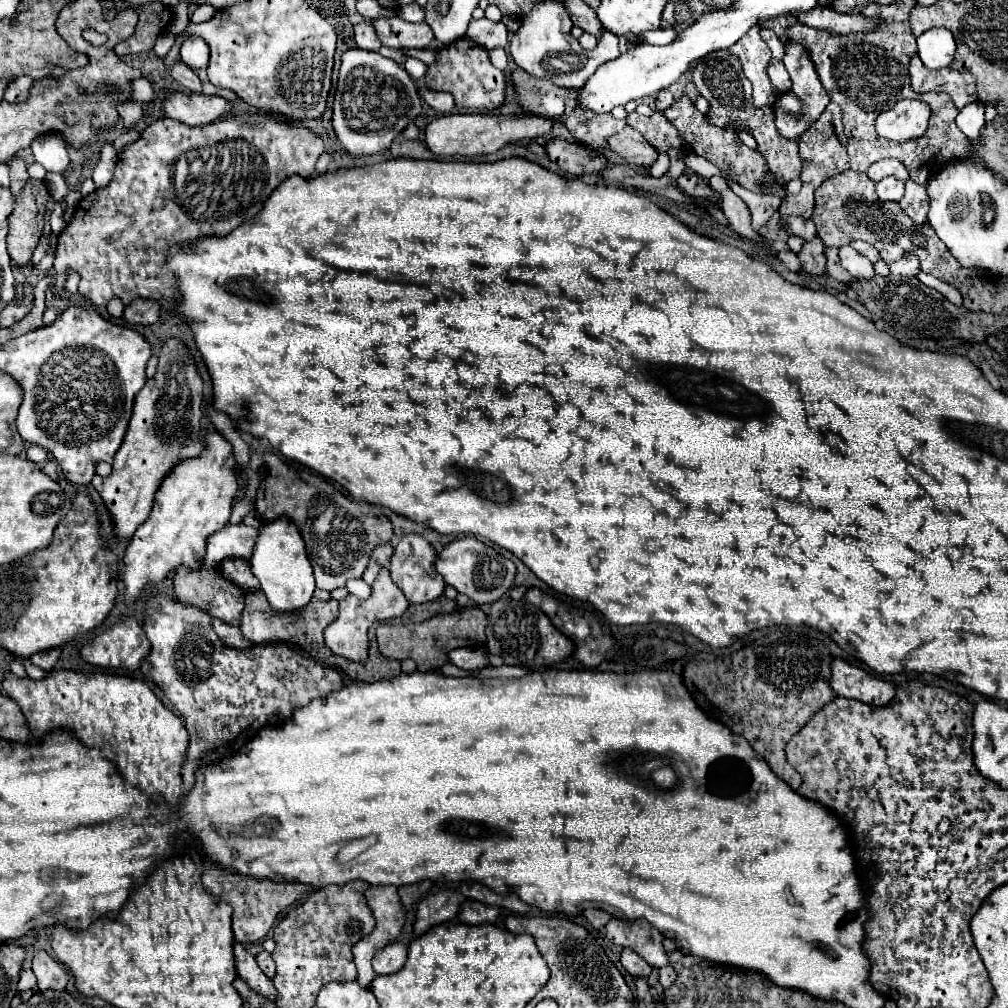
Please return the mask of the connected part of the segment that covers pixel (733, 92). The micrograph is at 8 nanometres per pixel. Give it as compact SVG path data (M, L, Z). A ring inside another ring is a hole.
M729 50L709 54L703 60L697 62L693 70L693 84L697 92L709 102L709 112L705 114L707 122L713 126L721 128L733 128L735 132L747 130L755 140L757 140L757 150L763 154L767 160L769 170L773 172L777 184L785 186L789 180L797 178L801 172L801 158L799 158L799 148L797 148L797 138L785 138L777 128L775 128L775 112L773 108L755 108L751 104L751 82L747 80L743 66L739 64L739 58L731 54Z

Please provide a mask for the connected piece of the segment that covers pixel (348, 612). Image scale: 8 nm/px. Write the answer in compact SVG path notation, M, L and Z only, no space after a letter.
M381 568L379 570L379 578L373 582L371 586L371 596L367 600L359 600L357 596L347 596L339 602L339 616L335 622L331 622L327 628L325 628L325 644L329 648L333 648L335 654L339 656L345 656L353 662L365 662L367 660L367 630L373 622L383 622L383 618L395 618L395 616L401 616L409 602L407 598L403 596L403 592L393 584L391 576L389 576L389 570L387 568Z

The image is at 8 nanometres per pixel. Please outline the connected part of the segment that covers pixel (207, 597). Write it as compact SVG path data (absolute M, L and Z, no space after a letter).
M179 568L179 572L175 572L173 584L175 584L175 596L181 602L197 606L197 608L203 608L213 618L221 618L227 624L239 624L241 622L241 612L243 612L243 606L245 606L243 604L245 592L237 584L227 580L219 570L211 568L211 570L191 572L191 568Z

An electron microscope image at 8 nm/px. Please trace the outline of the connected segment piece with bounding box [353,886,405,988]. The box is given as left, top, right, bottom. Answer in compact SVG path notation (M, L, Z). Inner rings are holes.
M369 886L365 900L377 920L375 930L369 936L363 936L353 948L357 964L357 982L367 988L375 978L371 958L375 952L385 948L389 942L395 942L405 924L405 908L399 900L397 886Z

